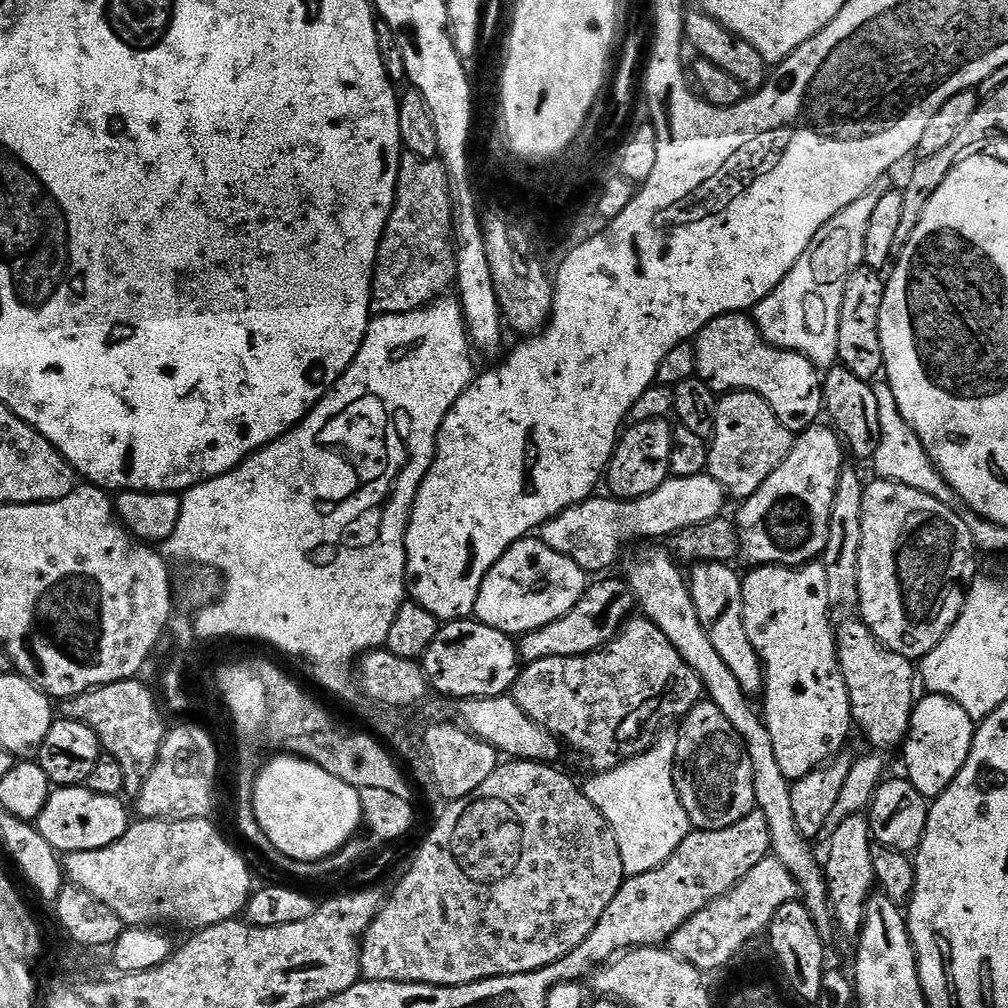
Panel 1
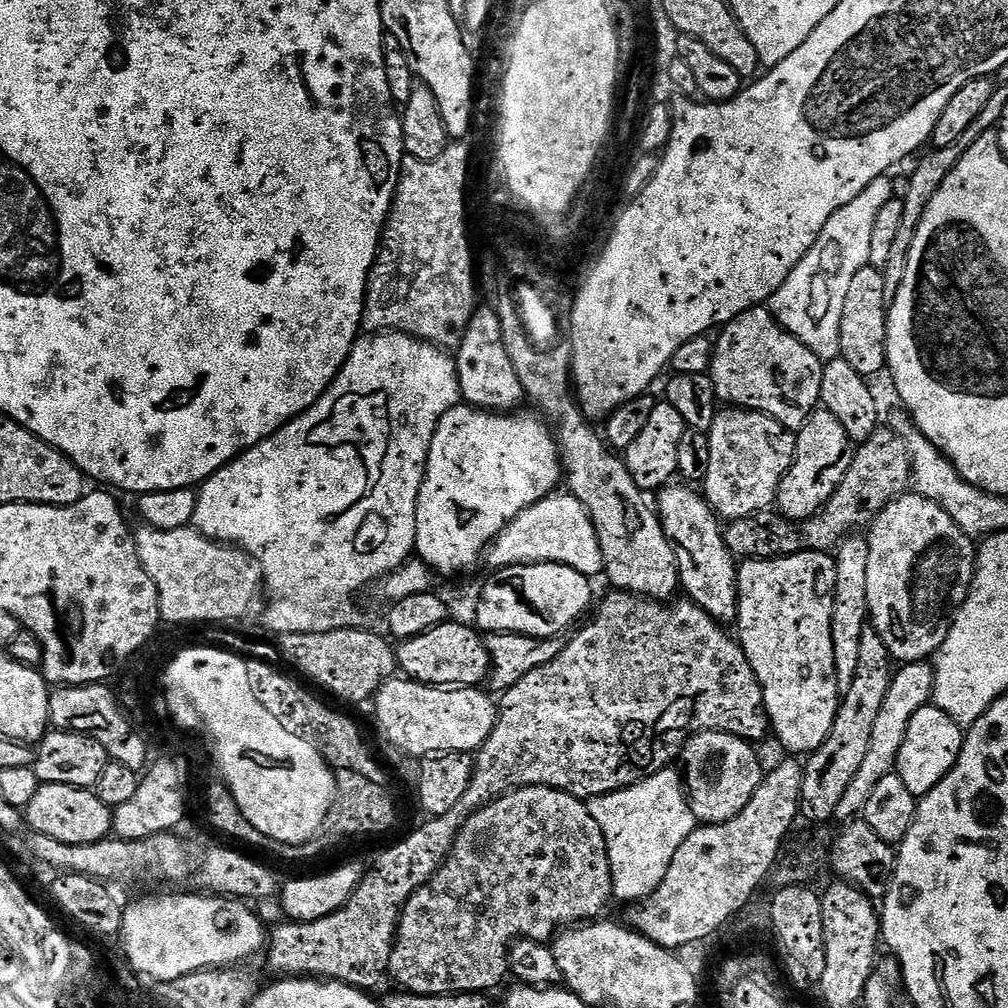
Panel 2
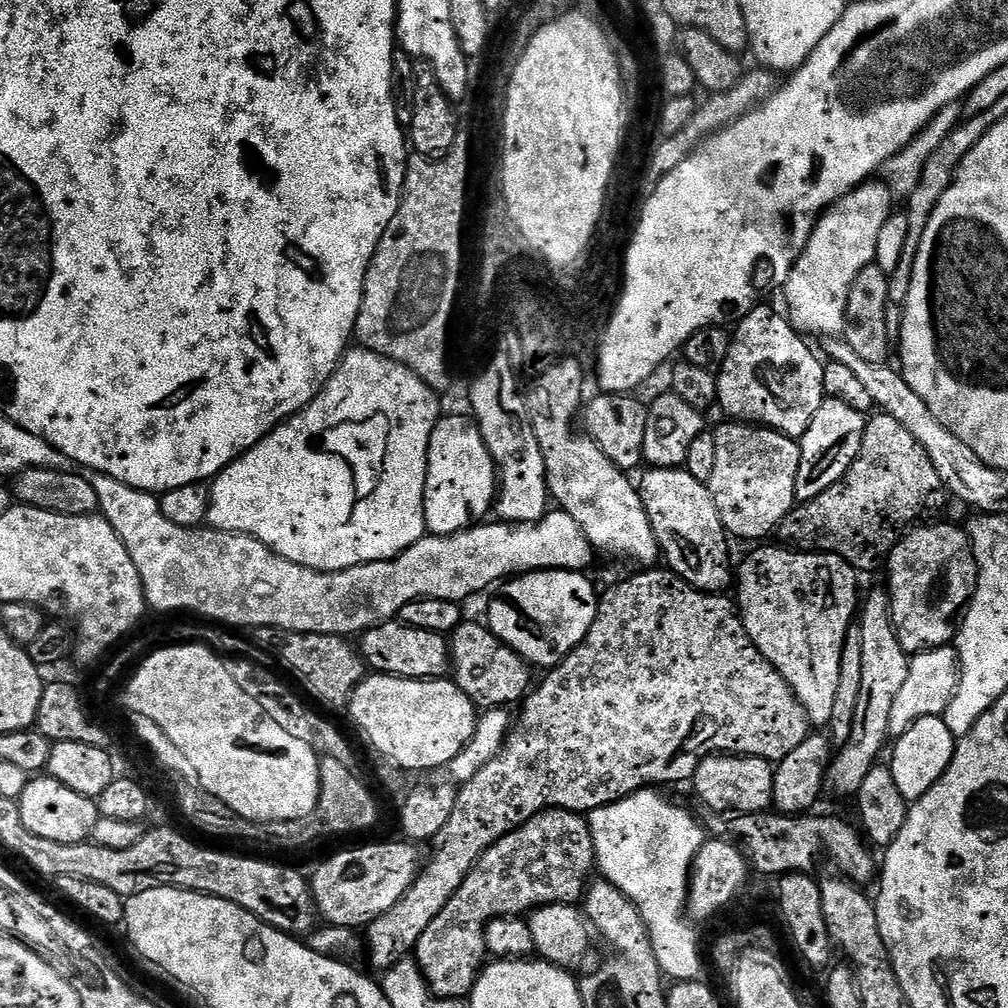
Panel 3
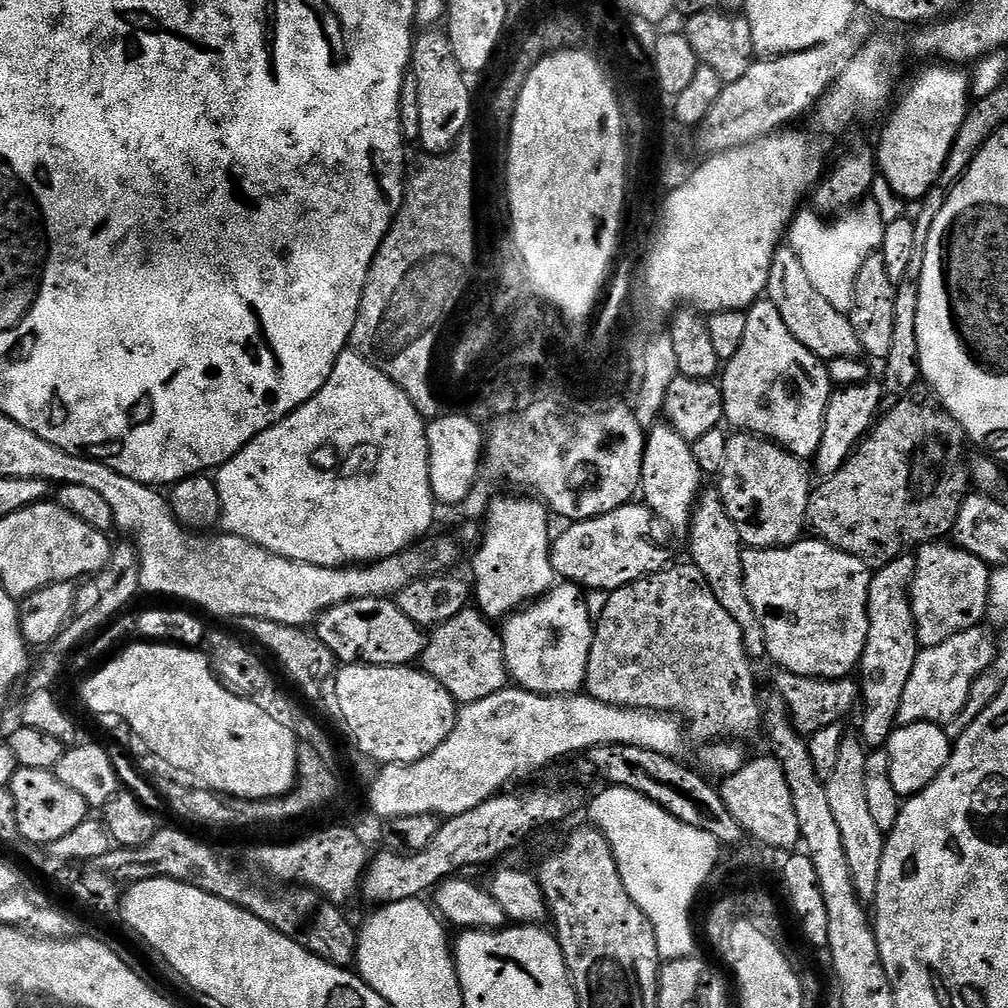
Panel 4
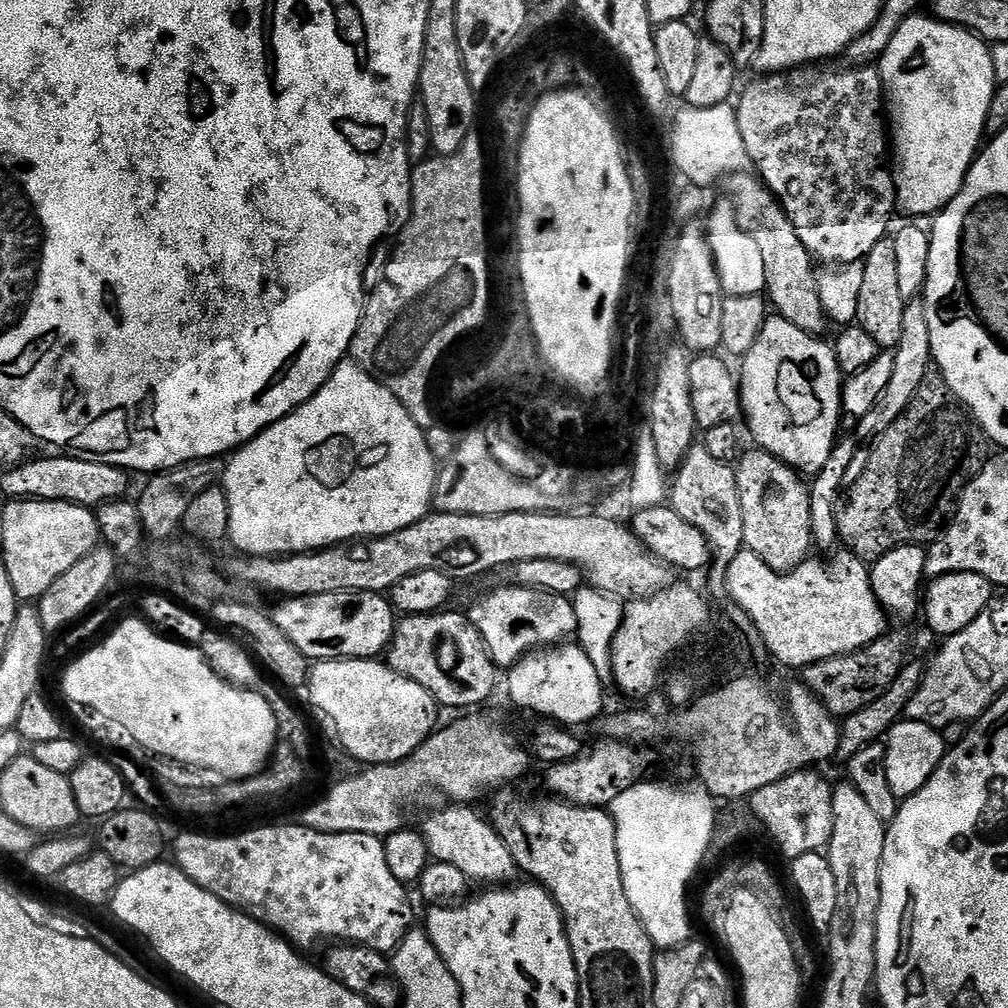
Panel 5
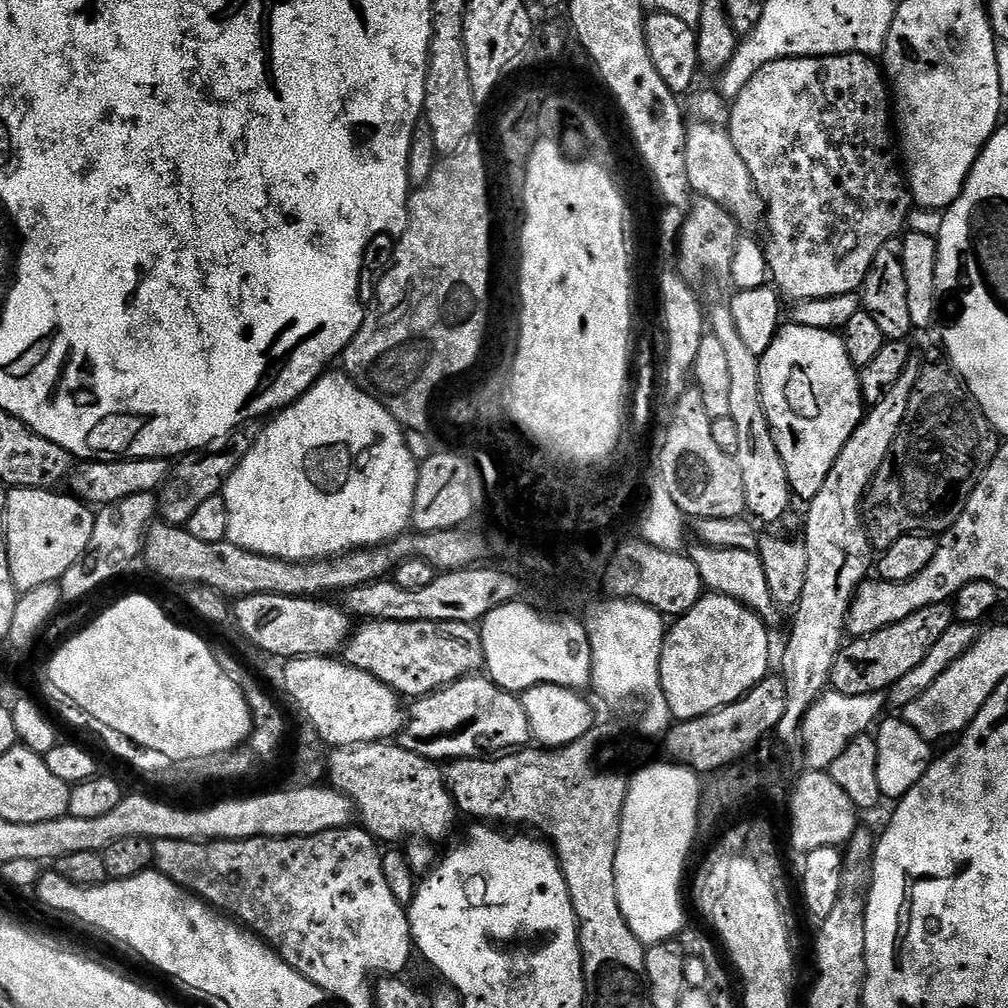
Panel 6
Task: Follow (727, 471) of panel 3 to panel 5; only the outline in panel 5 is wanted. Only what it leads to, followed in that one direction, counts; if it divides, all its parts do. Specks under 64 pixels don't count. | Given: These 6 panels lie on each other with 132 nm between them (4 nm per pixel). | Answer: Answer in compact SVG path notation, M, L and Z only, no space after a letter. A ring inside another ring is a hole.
M755 446L749 447L739 457L735 470L738 494L742 498L745 549L758 554L770 570L781 574L793 572L809 559L811 552L808 551L814 548L810 522L812 493L805 477L795 468L782 463L774 454Z

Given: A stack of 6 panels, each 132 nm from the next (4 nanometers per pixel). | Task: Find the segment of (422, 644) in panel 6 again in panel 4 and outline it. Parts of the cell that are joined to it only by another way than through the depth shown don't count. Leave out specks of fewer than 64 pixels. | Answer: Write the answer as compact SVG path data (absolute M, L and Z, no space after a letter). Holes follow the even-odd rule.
M469 606L462 614L450 618L450 622L431 629L427 637L422 657L423 671L446 686L457 705L482 702L482 698L490 698L490 694L498 694L509 687L504 642L501 633L491 627L495 628L475 607Z

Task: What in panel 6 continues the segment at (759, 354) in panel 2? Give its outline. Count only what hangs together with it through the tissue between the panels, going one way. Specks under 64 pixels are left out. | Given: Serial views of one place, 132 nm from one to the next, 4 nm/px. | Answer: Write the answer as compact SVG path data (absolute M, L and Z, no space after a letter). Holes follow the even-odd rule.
M788 322L777 332L774 342L770 342L770 350L760 357L760 381L762 406L774 434L774 446L778 446L778 454L782 454L786 478L793 493L799 499L801 496L801 501L812 500L822 482L826 482L830 466L834 466L838 454L842 454L842 446L846 446L846 442L850 442L850 434L858 430L866 411L856 363L850 354L846 354L843 335L827 328Z

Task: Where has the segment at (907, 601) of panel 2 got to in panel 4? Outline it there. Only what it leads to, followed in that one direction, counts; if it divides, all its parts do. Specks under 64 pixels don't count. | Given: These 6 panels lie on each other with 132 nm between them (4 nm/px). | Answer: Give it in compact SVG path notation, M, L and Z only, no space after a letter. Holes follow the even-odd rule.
M952 542L923 544L915 553L916 569L912 578L912 613L916 640L921 648L938 646L954 634L977 627L989 615L988 591L992 572L974 554Z

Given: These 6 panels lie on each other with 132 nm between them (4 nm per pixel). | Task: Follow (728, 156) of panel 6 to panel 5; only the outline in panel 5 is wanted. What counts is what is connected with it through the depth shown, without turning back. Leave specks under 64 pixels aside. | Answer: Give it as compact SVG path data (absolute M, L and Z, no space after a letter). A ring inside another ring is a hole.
M734 173L723 181L724 192L733 208L736 209L736 221L740 229L758 246L762 257L762 270L766 270L764 292L774 309L775 315L786 318L798 330L811 336L823 337L824 331L830 328L830 321L822 306L818 272L815 272L812 255L802 246L798 230L784 213L780 201L762 180L755 175Z

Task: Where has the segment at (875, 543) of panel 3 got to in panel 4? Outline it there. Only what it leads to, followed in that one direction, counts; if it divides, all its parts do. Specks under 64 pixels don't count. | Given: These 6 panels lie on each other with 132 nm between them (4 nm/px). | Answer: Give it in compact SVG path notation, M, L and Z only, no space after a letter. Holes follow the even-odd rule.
M900 398L893 406L892 412L885 411L883 415L875 421L874 427L869 431L867 437L856 445L844 467L837 470L833 476L821 479L812 489L811 496L808 497L808 519L807 527L812 528L811 535L818 540L824 540L830 546L858 558L862 563L869 566L879 566L890 562L894 558L911 553L913 550L919 550L923 544L935 544L943 541L951 533L956 525L958 510L962 510L964 497L970 492L970 477L966 471L965 465L960 464L960 455L964 452L966 437L964 431L960 428L958 421L950 415L939 403L928 400L908 400L912 398Z

